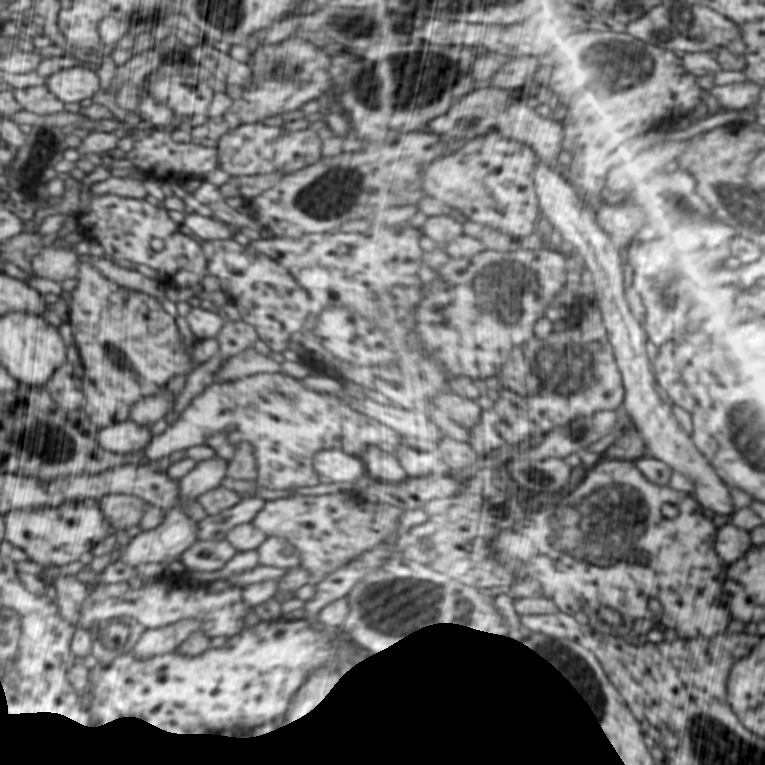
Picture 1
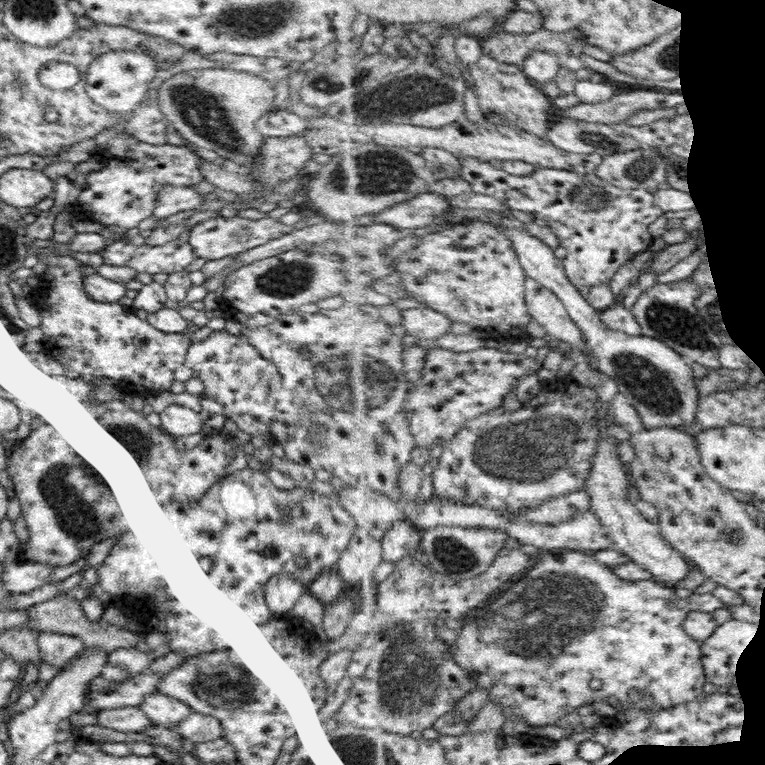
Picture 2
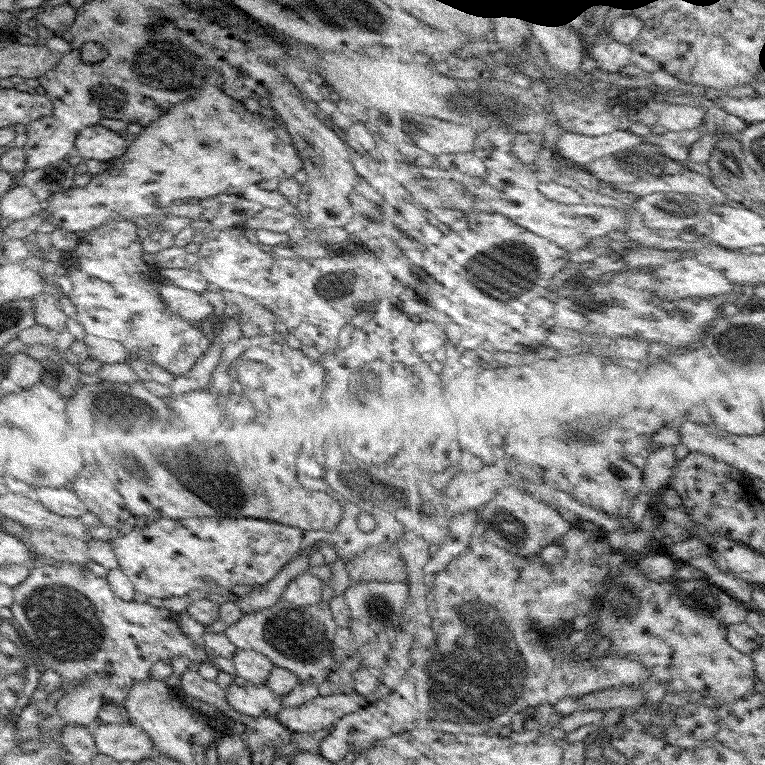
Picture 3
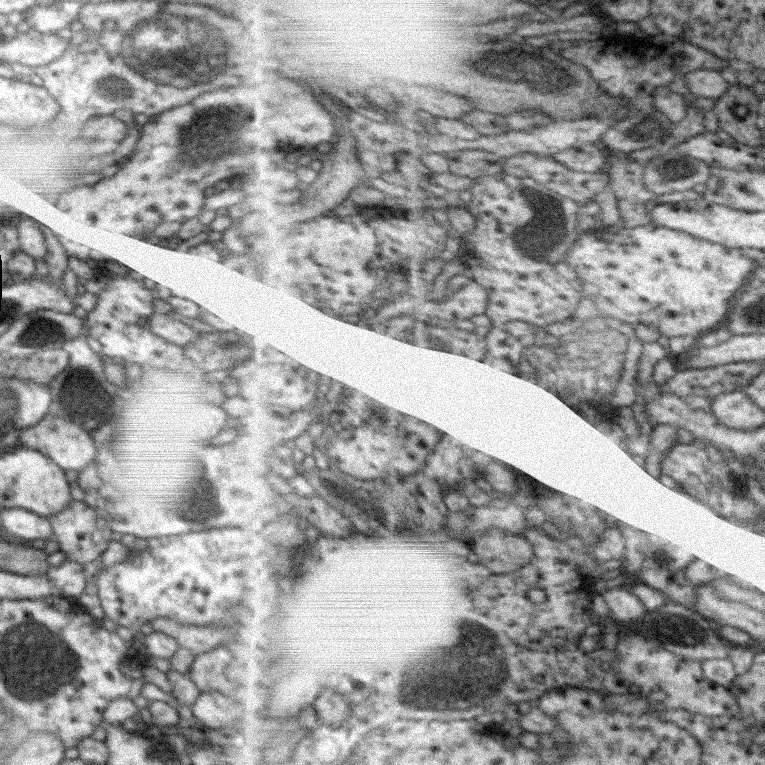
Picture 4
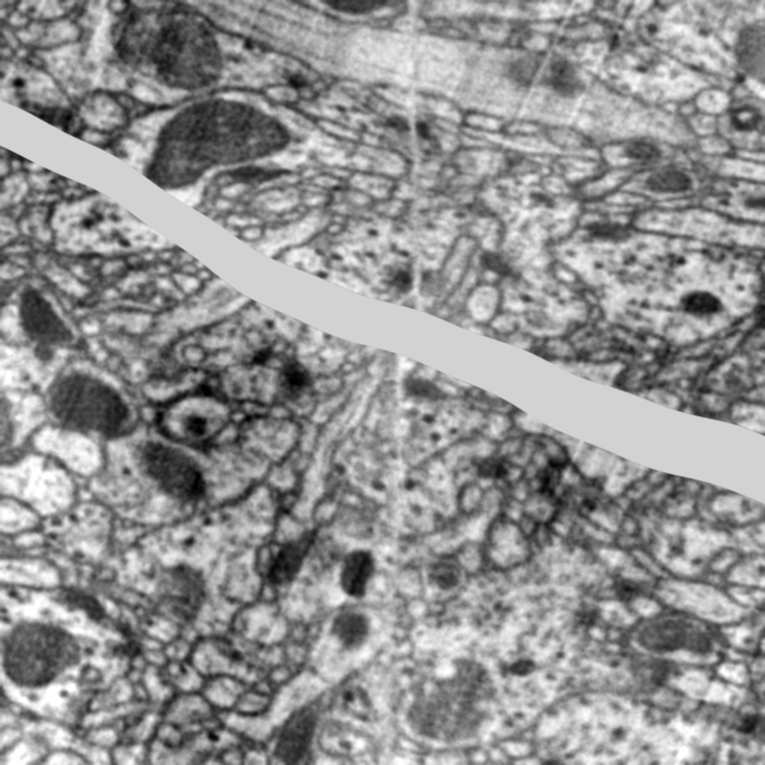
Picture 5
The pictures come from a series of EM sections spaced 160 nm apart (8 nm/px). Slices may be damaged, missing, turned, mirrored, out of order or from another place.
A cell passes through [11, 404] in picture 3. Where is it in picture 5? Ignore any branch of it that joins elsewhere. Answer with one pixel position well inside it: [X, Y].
[74, 451]

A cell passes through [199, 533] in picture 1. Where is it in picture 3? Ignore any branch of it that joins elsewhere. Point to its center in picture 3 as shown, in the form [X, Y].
[76, 622]

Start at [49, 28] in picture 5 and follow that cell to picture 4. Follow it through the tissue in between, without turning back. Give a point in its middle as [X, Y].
[34, 50]

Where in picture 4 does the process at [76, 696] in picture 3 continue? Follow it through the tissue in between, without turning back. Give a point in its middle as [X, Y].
[40, 752]

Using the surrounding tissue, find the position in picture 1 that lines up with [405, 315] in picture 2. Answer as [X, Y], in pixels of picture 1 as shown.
[424, 228]

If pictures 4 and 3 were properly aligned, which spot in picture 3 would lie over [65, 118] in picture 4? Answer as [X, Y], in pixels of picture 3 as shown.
[57, 123]

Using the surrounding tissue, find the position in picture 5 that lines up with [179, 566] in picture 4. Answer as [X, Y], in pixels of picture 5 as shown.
[179, 554]

